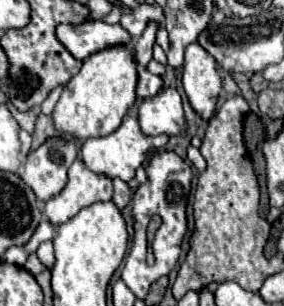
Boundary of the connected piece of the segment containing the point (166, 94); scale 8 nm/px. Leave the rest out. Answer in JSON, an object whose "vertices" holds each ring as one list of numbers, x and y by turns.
{"vertices":[[168,87,158,95,144,99,140,105,138,121,144,135,178,135,186,125,182,97,176,89]]}

